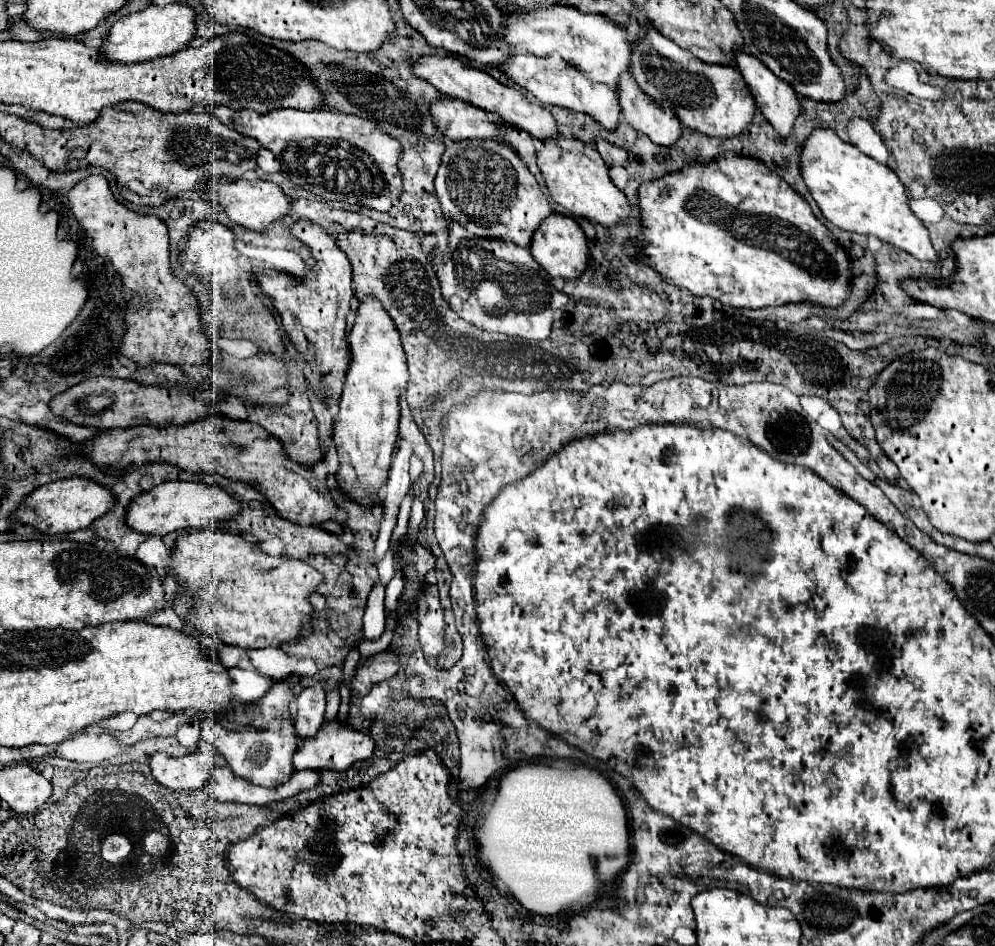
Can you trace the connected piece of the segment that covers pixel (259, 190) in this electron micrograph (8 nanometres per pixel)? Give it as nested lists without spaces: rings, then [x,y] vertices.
[[[211,178],[207,182],[203,194],[205,194],[205,200],[223,208],[235,224],[241,224],[251,230],[263,230],[267,224],[281,220],[289,212],[289,198],[281,192],[281,188],[277,184],[265,182],[265,180],[239,178],[239,180],[231,182],[227,178]]]

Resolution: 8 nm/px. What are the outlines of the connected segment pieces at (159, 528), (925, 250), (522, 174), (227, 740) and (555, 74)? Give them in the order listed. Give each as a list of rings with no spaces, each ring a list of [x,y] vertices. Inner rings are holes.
[[[161,482],[153,490],[141,492],[131,500],[125,512],[125,524],[139,534],[165,536],[177,530],[201,530],[210,527],[239,514],[241,508],[243,506],[239,506],[239,502],[235,502],[235,498],[231,498],[231,494],[221,490],[217,484],[207,486],[201,482]]]
[[[817,128],[803,144],[799,170],[813,200],[831,224],[865,236],[873,234],[881,242],[893,244],[919,260],[937,260],[923,222],[909,210],[905,186],[887,164],[843,142],[833,130]]]
[[[495,140],[447,142],[435,176],[443,216],[465,226],[477,238],[511,238],[529,248],[533,232],[551,214],[551,206],[521,156]]]
[[[209,718],[201,720],[201,740],[211,744],[219,754],[223,754],[233,774],[253,784],[267,786],[267,788],[287,782],[291,774],[295,772],[293,762],[291,762],[299,746],[299,738],[295,732],[297,730],[293,726],[293,720],[289,722],[285,718],[279,718],[279,728],[275,730],[259,730],[255,726],[243,726],[243,728],[229,730],[215,720],[209,720]]]
[[[513,54],[511,58],[507,58],[503,62],[503,66],[499,66],[499,70],[509,80],[523,86],[527,92],[531,92],[543,106],[561,106],[561,108],[569,108],[575,112],[591,114],[607,130],[613,130],[617,126],[617,118],[619,118],[621,110],[619,110],[615,92],[609,86],[591,82],[589,78],[579,74],[579,70],[575,70],[571,64],[563,62],[563,58],[559,58],[559,54],[541,56],[541,58],[533,56],[533,54]]]

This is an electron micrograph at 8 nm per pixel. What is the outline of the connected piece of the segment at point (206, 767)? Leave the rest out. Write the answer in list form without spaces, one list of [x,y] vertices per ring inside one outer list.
[[[195,750],[187,756],[173,758],[165,752],[151,758],[153,778],[169,790],[197,790],[203,788],[213,768],[213,754],[209,750]]]

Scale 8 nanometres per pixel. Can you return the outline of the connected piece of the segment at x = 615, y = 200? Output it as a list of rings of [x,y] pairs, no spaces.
[[[559,134],[559,138],[547,138],[547,142],[543,140],[543,148],[537,152],[537,166],[551,198],[573,216],[581,216],[605,226],[615,226],[619,220],[629,220],[629,202],[625,194],[611,182],[607,164],[591,144],[565,134]]]

